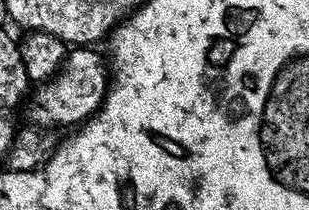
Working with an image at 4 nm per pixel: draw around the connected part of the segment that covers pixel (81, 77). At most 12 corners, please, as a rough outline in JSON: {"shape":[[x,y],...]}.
{"shape":[[71,49],[24,111],[39,128],[74,128],[102,105],[107,59]]}

